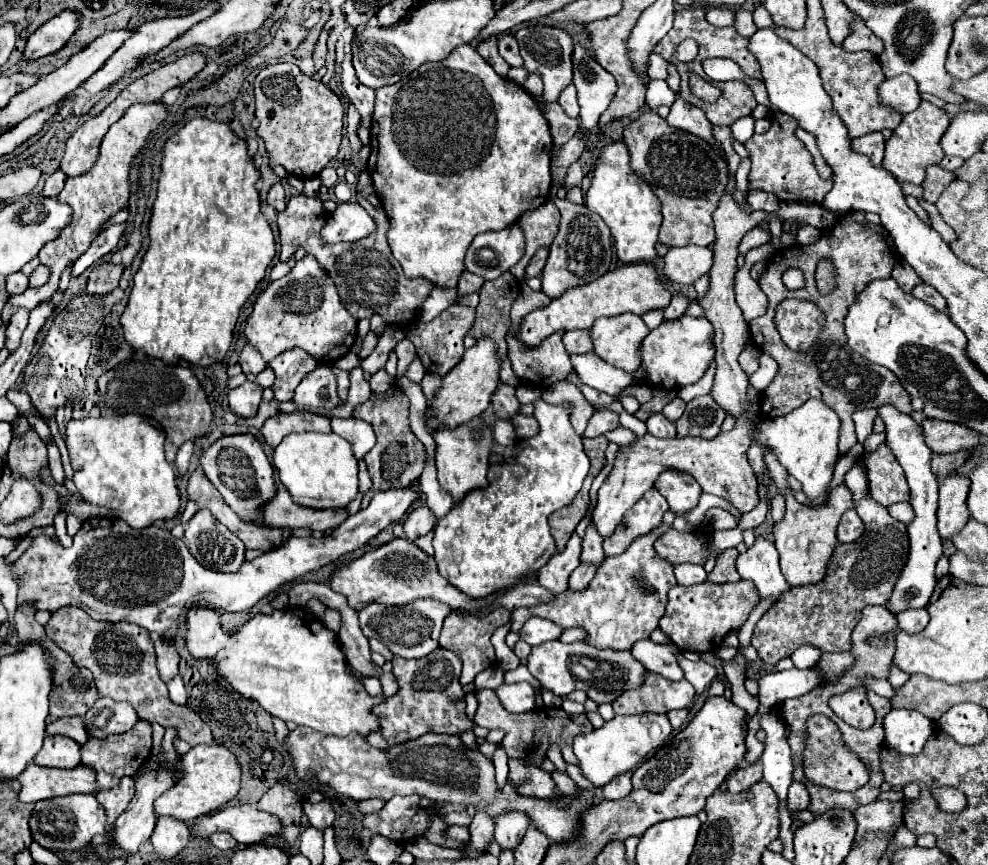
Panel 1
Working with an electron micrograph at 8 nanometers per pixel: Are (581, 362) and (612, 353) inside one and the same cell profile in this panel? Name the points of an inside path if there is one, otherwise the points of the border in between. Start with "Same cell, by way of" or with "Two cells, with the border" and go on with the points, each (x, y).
Two cells, with the border (593, 351), (603, 361), (606, 361), (607, 365), (621, 368), (624, 372), (628, 372), (628, 374), (635, 373)

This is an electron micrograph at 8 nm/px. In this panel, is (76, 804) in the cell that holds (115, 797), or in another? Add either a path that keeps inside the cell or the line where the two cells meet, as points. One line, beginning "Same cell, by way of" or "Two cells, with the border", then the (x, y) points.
Two cells, with the border (95, 795), (96, 800), (98, 800), (98, 802), (102, 805), (102, 808), (104, 808), (104, 810), (106, 811), (107, 825), (105, 829), (105, 835)

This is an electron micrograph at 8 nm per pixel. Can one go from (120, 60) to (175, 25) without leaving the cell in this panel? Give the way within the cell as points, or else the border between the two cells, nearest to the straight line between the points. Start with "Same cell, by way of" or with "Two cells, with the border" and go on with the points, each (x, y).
Same cell, by way of (148, 44)

